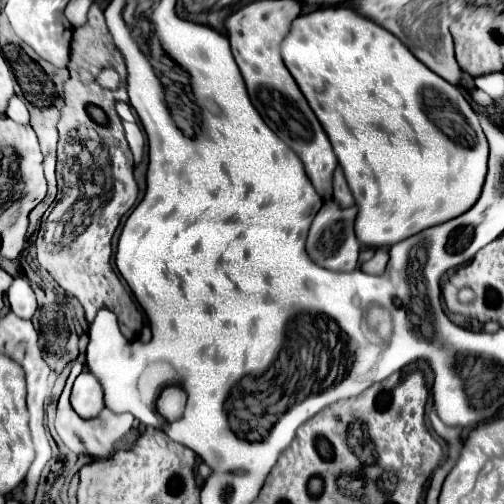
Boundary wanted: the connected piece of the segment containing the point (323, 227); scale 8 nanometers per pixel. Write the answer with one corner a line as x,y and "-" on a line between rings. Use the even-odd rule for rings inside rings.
325,200
321,210
317,212
317,216
313,218
309,236
307,236
307,244
305,250
309,254
309,258
327,268
327,270
335,270
335,272
351,272
357,268
357,256
359,256
359,242
355,238
353,232
353,222
357,216
357,208
339,208
339,204
335,200

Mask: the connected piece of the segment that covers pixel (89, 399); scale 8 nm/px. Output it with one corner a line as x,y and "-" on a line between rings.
81,372
77,376
71,392
71,406
85,420
95,418
105,408
103,388
91,372

